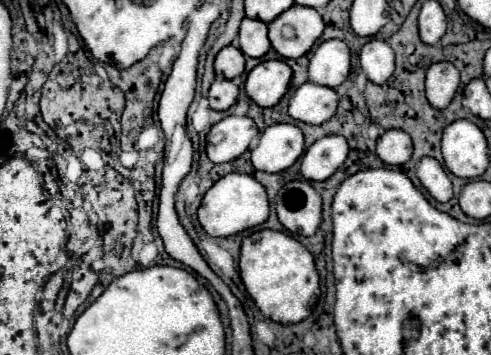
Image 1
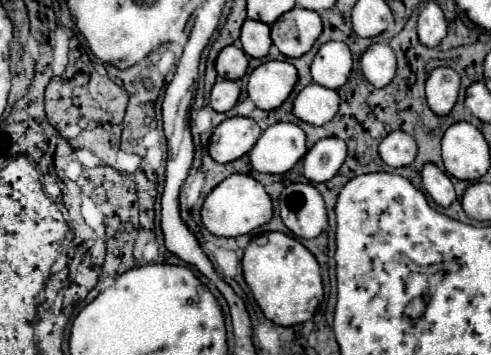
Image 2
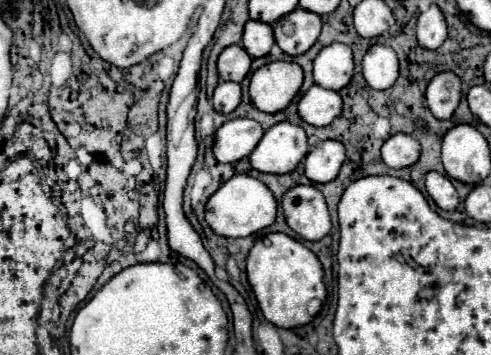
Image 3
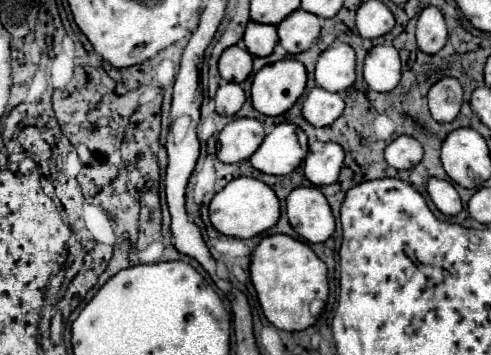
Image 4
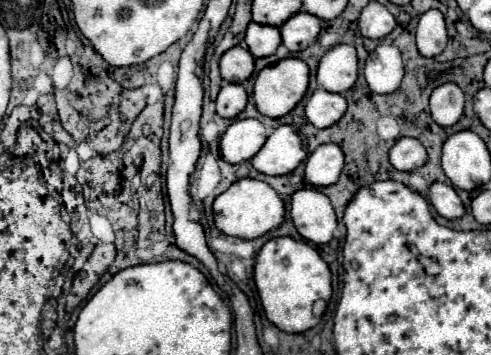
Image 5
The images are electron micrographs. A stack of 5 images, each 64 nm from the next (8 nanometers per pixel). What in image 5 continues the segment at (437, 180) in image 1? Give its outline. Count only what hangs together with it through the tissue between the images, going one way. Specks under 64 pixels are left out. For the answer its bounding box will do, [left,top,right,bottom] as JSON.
[428,182,464,220]

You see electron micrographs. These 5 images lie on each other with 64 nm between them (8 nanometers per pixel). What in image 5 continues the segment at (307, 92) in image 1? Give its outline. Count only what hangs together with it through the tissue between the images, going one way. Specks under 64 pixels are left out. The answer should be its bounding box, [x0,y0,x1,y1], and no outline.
[306,88,346,128]

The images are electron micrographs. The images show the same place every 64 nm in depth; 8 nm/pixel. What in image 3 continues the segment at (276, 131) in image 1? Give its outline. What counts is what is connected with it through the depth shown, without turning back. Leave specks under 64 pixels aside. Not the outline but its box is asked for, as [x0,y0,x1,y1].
[250,122,308,174]

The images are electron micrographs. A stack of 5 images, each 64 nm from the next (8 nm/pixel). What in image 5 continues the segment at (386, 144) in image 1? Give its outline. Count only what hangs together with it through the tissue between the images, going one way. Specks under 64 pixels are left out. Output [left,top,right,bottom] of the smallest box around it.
[388,138,426,172]

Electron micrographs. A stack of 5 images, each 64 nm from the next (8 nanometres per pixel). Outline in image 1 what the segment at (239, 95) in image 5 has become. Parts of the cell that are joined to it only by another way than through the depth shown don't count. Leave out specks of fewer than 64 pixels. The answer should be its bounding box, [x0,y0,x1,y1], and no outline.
[208,78,238,110]

